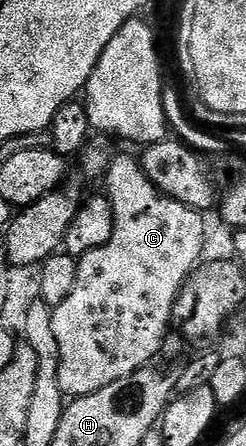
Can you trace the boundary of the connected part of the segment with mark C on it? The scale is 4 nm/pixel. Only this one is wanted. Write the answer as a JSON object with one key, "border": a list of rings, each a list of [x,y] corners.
{"border":[[[116,154],[111,160],[111,168],[107,170],[106,183],[105,198],[109,200],[113,209],[113,237],[109,237],[109,241],[105,245],[78,256],[79,273],[75,279],[75,285],[69,293],[69,297],[65,297],[65,301],[61,301],[61,305],[57,305],[51,312],[53,333],[57,333],[57,349],[59,350],[57,377],[64,396],[67,397],[97,393],[97,389],[105,389],[105,385],[113,385],[113,381],[121,381],[125,377],[129,377],[134,371],[139,371],[142,367],[148,366],[152,362],[151,358],[154,355],[158,356],[162,352],[165,346],[163,338],[167,335],[167,326],[172,326],[173,323],[175,299],[183,290],[183,284],[186,283],[192,271],[200,266],[201,260],[204,258],[204,256],[202,257],[203,242],[207,239],[207,227],[203,224],[204,216],[191,207],[181,205],[165,192],[157,190],[153,185],[153,181],[149,181],[149,177],[143,172],[143,164],[136,156],[134,159],[131,155]]]}

